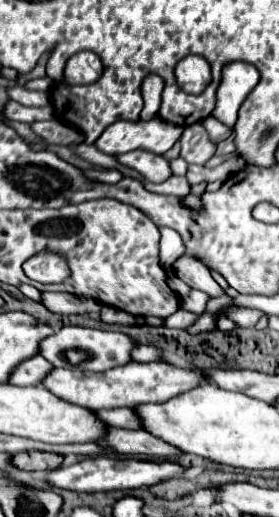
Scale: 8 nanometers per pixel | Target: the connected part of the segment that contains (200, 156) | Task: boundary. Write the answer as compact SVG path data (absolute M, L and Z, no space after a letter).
M194 123L194 125L184 127L184 133L180 137L180 143L182 143L180 157L186 163L204 165L216 153L216 145L210 141L206 129L200 123Z

